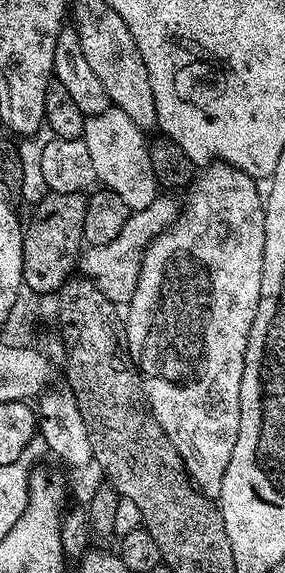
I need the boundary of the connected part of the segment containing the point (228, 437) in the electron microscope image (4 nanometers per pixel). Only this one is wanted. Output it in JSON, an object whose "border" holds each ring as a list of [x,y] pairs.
{"border":[[[222,162],[204,167],[186,189],[187,204],[180,211],[175,223],[162,232],[147,247],[147,253],[137,278],[137,290],[133,290],[131,303],[125,308],[125,327],[127,345],[131,351],[131,360],[143,378],[143,392],[147,403],[155,413],[161,430],[173,442],[173,446],[183,457],[183,467],[187,469],[191,483],[208,498],[217,498],[221,494],[221,482],[225,470],[229,470],[229,458],[233,458],[233,446],[237,446],[237,434],[241,430],[241,378],[245,374],[245,350],[249,346],[249,330],[253,330],[253,318],[257,318],[257,302],[261,302],[261,274],[265,258],[265,196],[254,176],[245,174],[239,168]]]}

